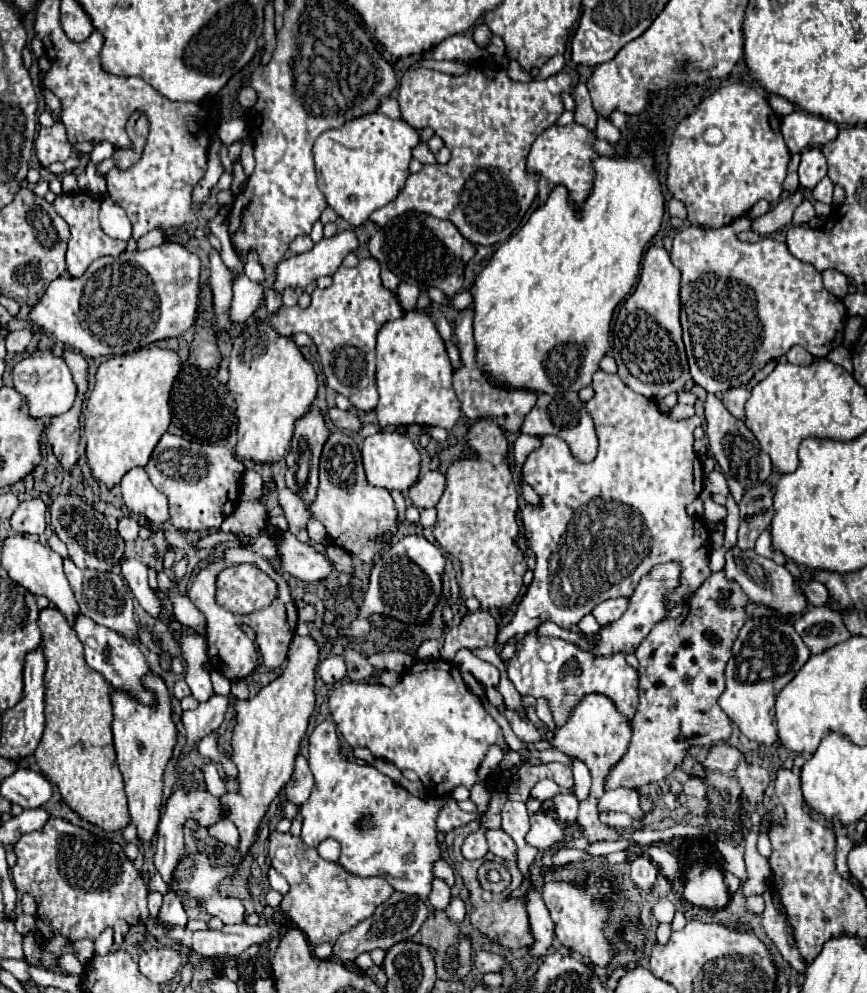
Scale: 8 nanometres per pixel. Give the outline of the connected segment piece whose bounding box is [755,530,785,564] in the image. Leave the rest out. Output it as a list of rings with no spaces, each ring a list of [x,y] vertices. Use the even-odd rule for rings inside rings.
[[[765,530],[765,532],[757,538],[755,552],[757,552],[757,554],[761,554],[761,556],[765,556],[765,558],[775,560],[777,564],[785,564],[785,556],[783,556],[781,552],[773,550],[773,546],[771,546],[771,536],[769,536],[769,530]]]

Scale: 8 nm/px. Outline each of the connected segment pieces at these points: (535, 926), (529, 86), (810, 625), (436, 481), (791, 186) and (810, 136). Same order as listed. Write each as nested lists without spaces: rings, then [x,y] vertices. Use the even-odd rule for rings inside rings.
[[[535,886],[527,890],[525,900],[529,914],[529,932],[533,936],[533,944],[529,946],[529,952],[533,958],[541,958],[551,950],[553,944],[553,920],[543,902],[543,894]]]
[[[469,64],[469,72],[463,76],[451,76],[435,70],[407,70],[399,80],[399,94],[397,102],[401,106],[401,118],[413,126],[415,130],[431,126],[445,144],[451,144],[451,160],[445,166],[424,165],[421,172],[411,174],[405,188],[399,192],[395,200],[387,206],[375,210],[369,220],[377,226],[385,226],[397,214],[407,210],[419,210],[431,214],[441,220],[451,220],[461,234],[479,246],[491,246],[505,242],[519,226],[537,196],[537,182],[535,174],[527,174],[527,154],[535,138],[555,124],[563,114],[561,94],[573,94],[573,80],[569,74],[559,72],[545,80],[531,80],[531,82],[515,82],[507,76],[505,70],[495,70],[493,78],[487,78],[485,72]]]
[[[809,606],[805,614],[795,618],[793,628],[805,640],[811,654],[821,654],[827,648],[851,638],[843,618],[827,606]]]
[[[429,470],[409,488],[409,500],[417,508],[433,508],[439,502],[443,490],[445,490],[445,476],[437,470]]]
[[[793,154],[793,156],[791,156],[791,162],[789,162],[789,170],[787,170],[785,184],[783,184],[783,190],[785,190],[785,192],[795,192],[795,190],[799,188],[797,166],[799,166],[799,154]]]
[[[795,110],[781,118],[781,134],[791,152],[801,152],[805,148],[823,146],[837,138],[837,124],[823,120],[819,116]]]

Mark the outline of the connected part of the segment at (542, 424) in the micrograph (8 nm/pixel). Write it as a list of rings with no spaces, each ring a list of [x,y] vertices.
[[[567,392],[559,396],[549,396],[549,394],[539,394],[535,408],[525,416],[525,422],[521,426],[523,434],[555,434],[561,440],[569,444],[569,450],[573,456],[581,462],[593,462],[597,456],[597,434],[595,434],[595,424],[585,408],[585,404],[579,400],[577,392]]]

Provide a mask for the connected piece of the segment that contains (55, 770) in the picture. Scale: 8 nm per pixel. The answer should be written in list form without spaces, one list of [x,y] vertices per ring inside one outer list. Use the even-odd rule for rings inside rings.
[[[47,606],[39,612],[41,640],[47,656],[45,672],[45,732],[35,750],[41,772],[57,784],[65,802],[87,822],[117,832],[129,824],[129,808],[123,792],[123,776],[115,760],[111,736],[111,686],[87,666],[83,644],[65,616]]]

